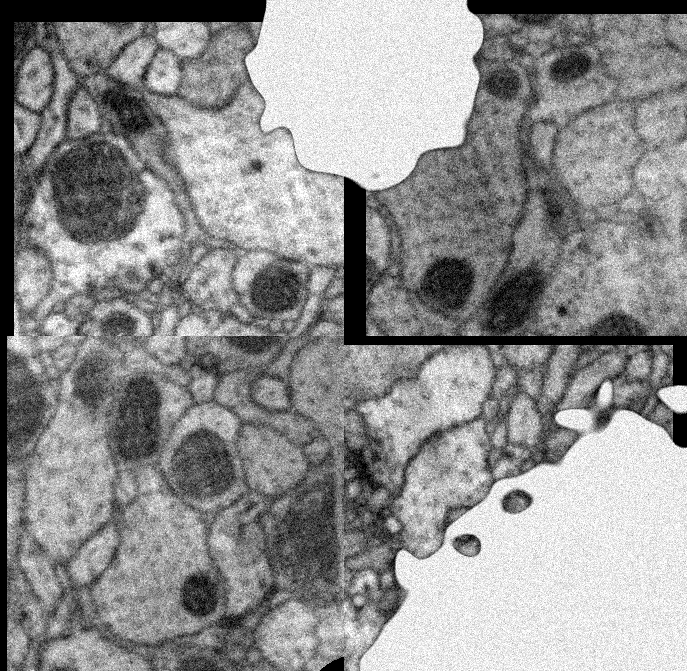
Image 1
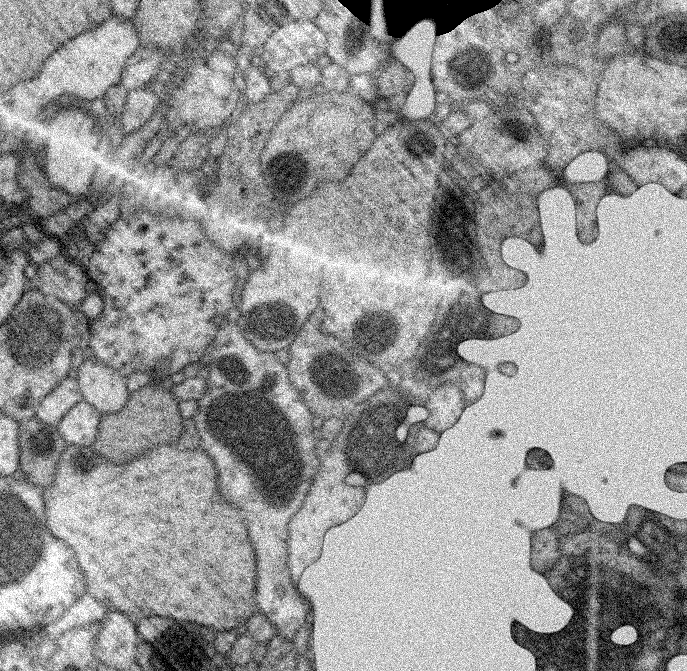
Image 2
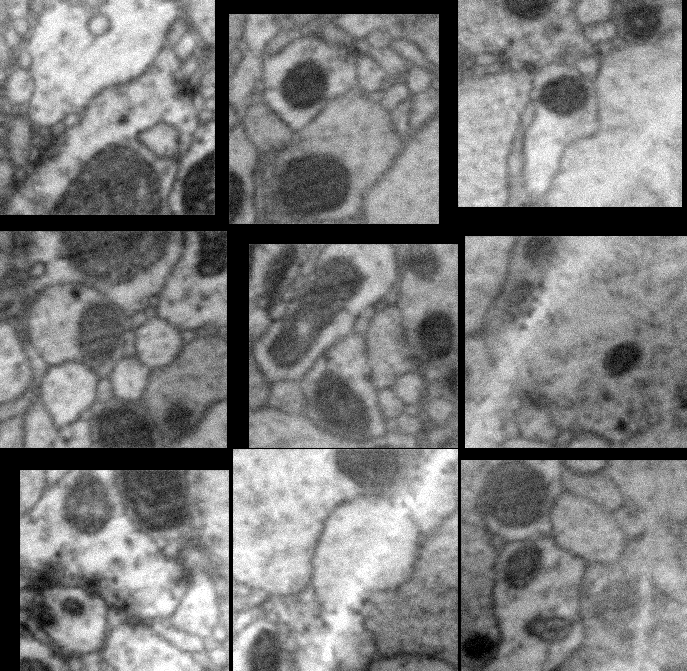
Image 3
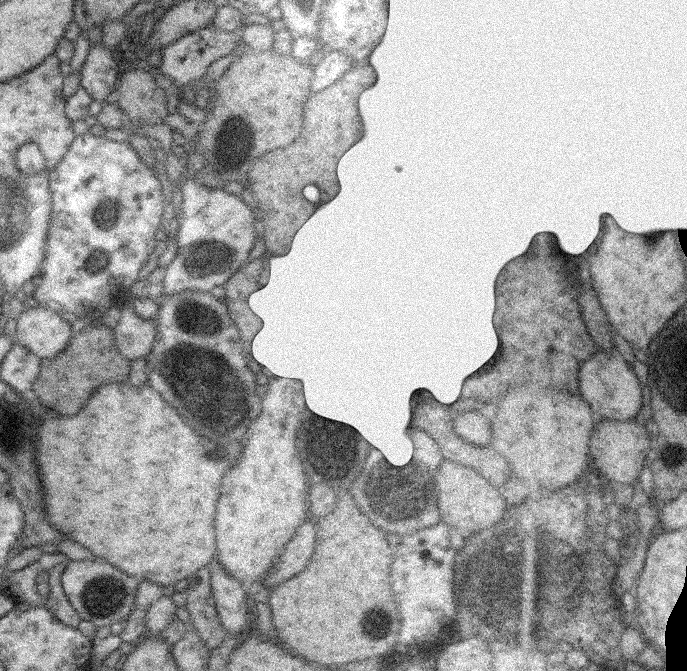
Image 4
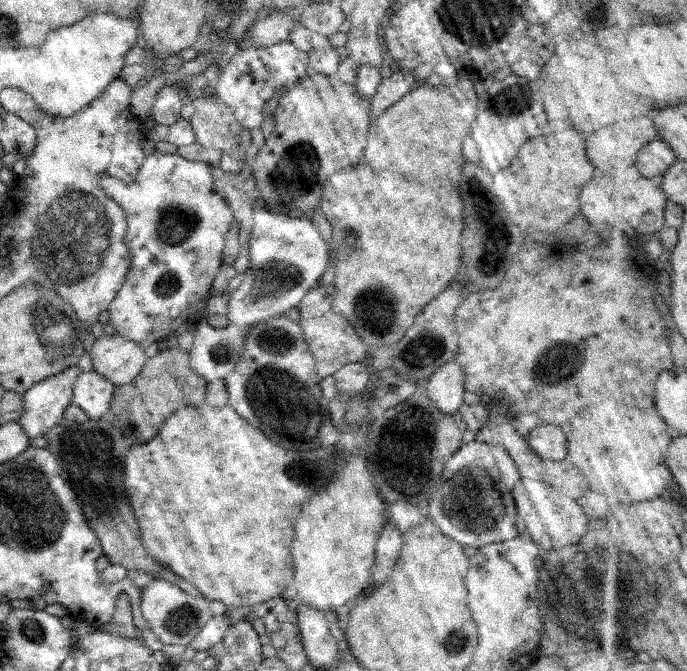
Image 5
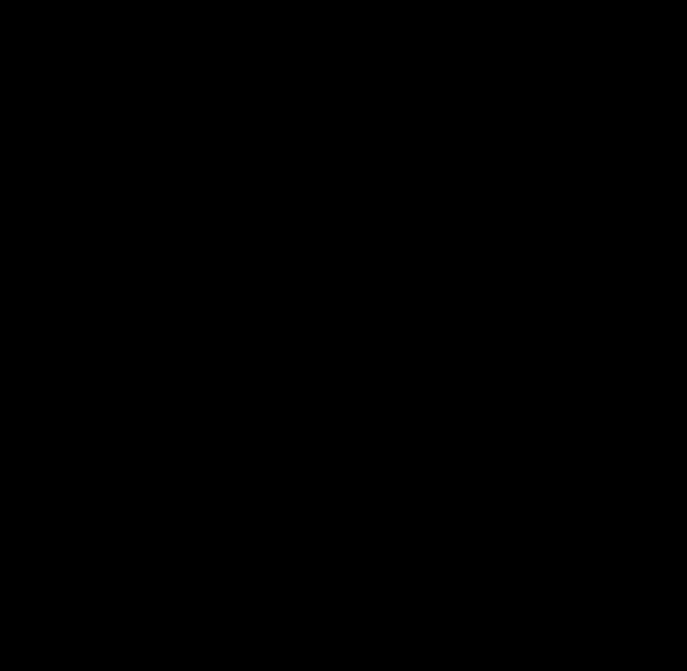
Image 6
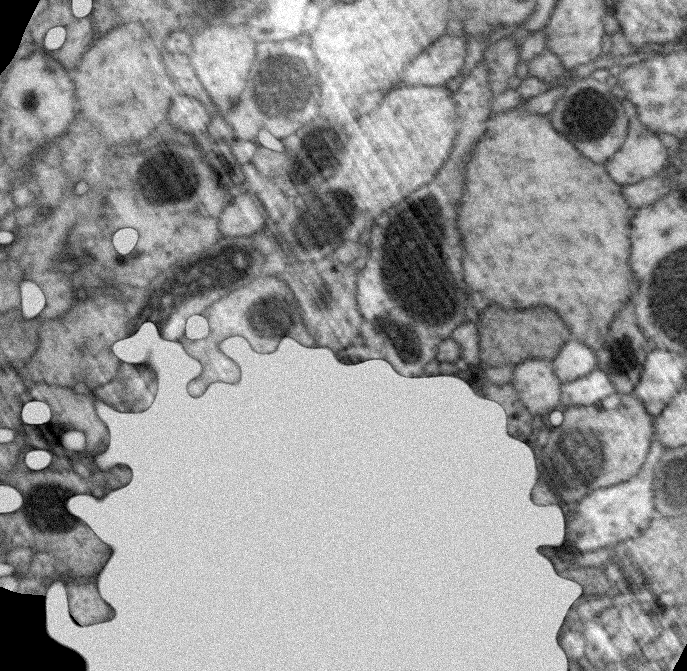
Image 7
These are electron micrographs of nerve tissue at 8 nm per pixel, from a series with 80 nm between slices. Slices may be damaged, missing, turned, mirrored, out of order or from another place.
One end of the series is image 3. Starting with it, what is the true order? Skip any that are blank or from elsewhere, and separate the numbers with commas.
3, 5, 4, 1, 7, 2

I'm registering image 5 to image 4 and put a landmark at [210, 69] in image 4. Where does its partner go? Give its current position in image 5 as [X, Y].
[280, 88]

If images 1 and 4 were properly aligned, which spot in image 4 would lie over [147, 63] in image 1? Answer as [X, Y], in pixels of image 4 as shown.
[5, 354]

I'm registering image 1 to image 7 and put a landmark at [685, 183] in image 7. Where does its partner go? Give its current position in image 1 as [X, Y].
[161, 278]

